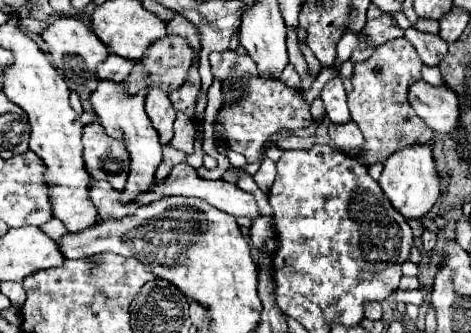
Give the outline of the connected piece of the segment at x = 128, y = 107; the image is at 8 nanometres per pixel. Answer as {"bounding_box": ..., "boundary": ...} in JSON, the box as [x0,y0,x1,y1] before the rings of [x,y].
{"bounding_box":[90,81,162,199],"boundary":[[[100,81],[96,91],[90,97],[90,103],[100,119],[100,123],[104,125],[106,133],[110,137],[122,139],[126,143],[126,149],[130,153],[130,173],[128,173],[128,183],[124,187],[124,195],[122,199],[134,199],[134,195],[140,195],[142,191],[150,189],[150,183],[154,183],[154,173],[156,167],[162,161],[162,145],[158,139],[158,133],[154,131],[146,111],[144,111],[144,95],[148,89],[142,89],[134,95],[128,95],[128,91],[124,89],[122,83],[116,81]]]}

